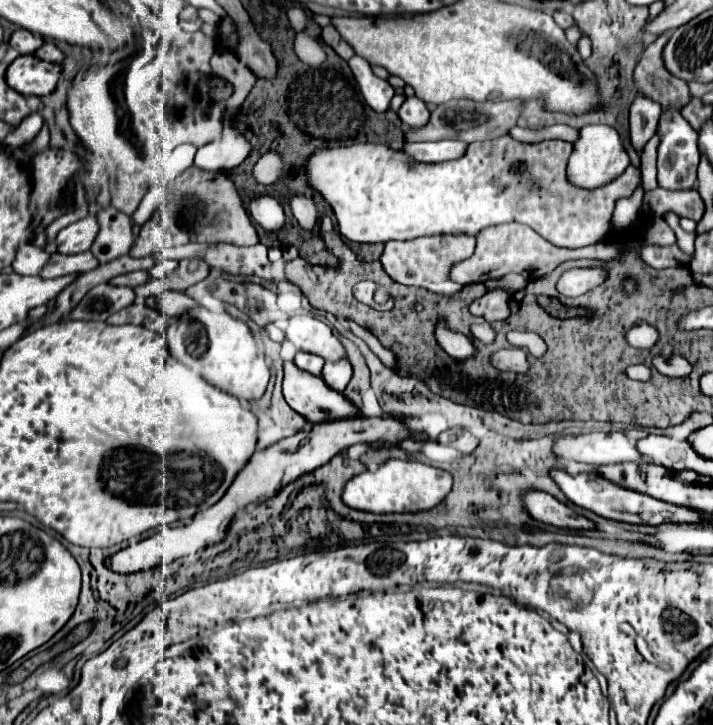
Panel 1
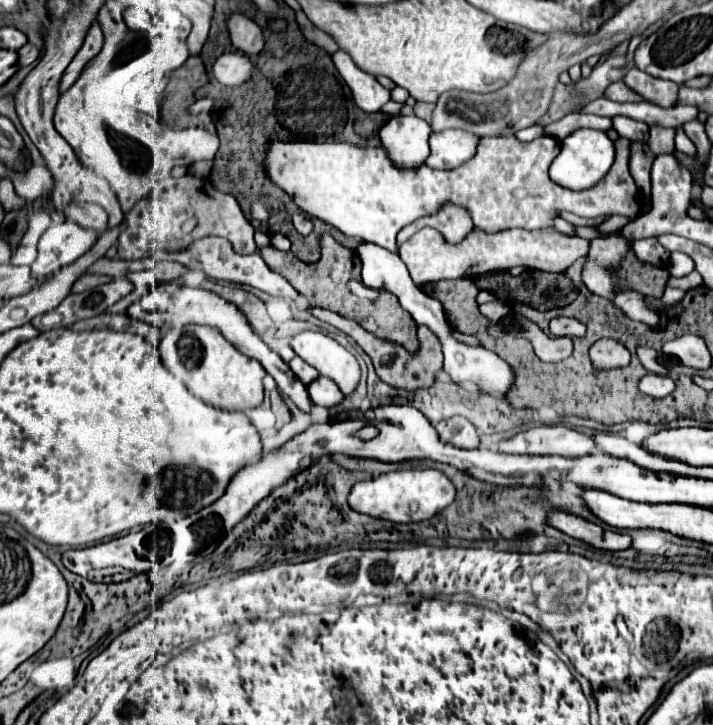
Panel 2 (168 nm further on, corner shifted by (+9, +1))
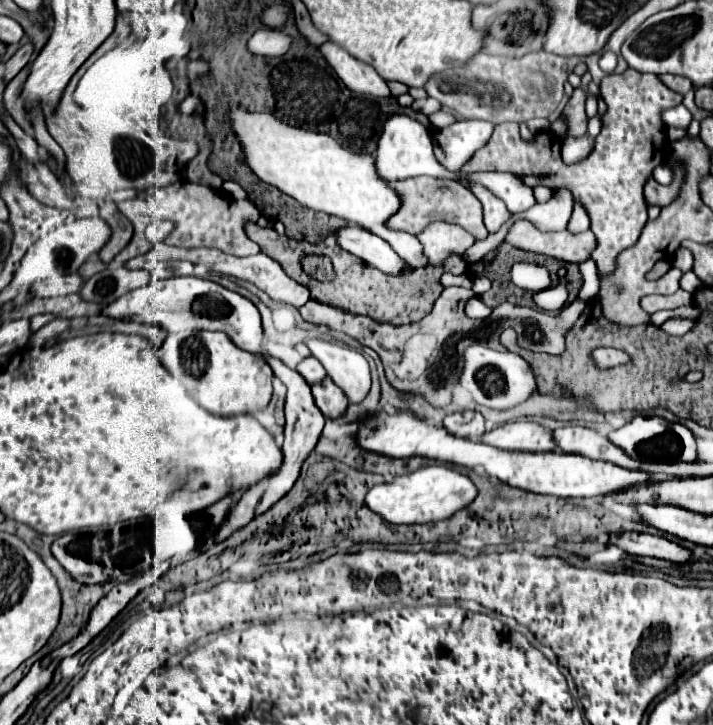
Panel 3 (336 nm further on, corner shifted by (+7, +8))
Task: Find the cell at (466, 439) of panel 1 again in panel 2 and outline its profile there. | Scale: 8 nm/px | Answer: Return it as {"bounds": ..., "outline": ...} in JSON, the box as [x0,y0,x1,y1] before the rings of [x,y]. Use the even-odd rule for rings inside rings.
{"bounds":[439,417,479,449],"outline":[[[463,417],[447,419],[445,425],[439,427],[439,437],[441,437],[441,441],[451,443],[453,447],[459,447],[459,449],[477,449],[477,445],[479,445],[475,427]]]}

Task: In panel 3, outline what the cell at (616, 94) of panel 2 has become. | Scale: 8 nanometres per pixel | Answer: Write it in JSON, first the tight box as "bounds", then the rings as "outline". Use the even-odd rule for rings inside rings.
{"bounds":[561,88,587,140],"outline":[[[577,88],[571,96],[571,100],[567,102],[567,106],[563,108],[561,116],[567,118],[567,134],[561,136],[561,140],[565,138],[579,138],[585,134],[587,130],[587,114],[583,110],[583,104],[585,104],[585,94],[581,88]]]}

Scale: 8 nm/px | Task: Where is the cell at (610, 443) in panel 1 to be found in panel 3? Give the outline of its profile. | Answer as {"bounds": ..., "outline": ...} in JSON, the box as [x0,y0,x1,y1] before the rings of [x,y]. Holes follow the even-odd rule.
{"bounds":[481,422,553,452],"outline":[[[507,422],[481,436],[483,444],[509,452],[551,452],[553,432],[533,422]]]}

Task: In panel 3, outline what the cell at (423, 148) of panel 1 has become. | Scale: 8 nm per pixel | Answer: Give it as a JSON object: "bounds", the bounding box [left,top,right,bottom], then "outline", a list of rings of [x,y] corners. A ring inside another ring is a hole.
{"bounds":[435,120,495,172],"outline":[[[459,120],[435,134],[435,156],[451,172],[461,170],[461,166],[483,148],[495,124],[487,120]]]}

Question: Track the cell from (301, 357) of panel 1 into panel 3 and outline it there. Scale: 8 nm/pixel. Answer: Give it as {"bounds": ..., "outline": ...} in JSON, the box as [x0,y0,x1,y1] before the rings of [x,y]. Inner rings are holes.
{"bounds":[297,356,327,386],"outline":[[[313,356],[305,358],[305,360],[297,366],[297,370],[299,370],[299,374],[307,380],[307,384],[309,384],[309,386],[319,384],[319,382],[327,376],[327,372],[325,372],[323,364],[321,364],[317,358],[313,358]]]}

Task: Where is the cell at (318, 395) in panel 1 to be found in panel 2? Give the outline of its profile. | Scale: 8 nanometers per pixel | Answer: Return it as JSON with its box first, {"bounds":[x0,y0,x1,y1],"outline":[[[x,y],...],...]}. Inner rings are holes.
{"bounds":[127,283,313,413],"outline":[[[161,283],[161,285],[155,285],[147,295],[143,295],[137,303],[133,303],[129,309],[127,309],[127,315],[129,317],[137,317],[141,321],[147,321],[155,327],[159,327],[161,331],[167,331],[167,329],[173,329],[175,325],[189,325],[189,323],[197,323],[197,325],[211,325],[211,327],[217,327],[223,337],[227,341],[231,341],[241,353],[245,353],[247,357],[251,359],[257,359],[263,369],[273,375],[273,379],[277,381],[277,387],[279,391],[289,399],[293,401],[293,405],[297,409],[301,409],[303,413],[309,413],[311,407],[313,407],[313,401],[307,393],[307,387],[299,381],[299,377],[295,377],[295,373],[291,373],[289,365],[277,355],[273,353],[249,327],[245,315],[233,307],[229,301],[223,301],[221,297],[217,297],[215,293],[211,291],[205,291],[205,289],[191,289],[191,287],[179,287],[175,283]]]}

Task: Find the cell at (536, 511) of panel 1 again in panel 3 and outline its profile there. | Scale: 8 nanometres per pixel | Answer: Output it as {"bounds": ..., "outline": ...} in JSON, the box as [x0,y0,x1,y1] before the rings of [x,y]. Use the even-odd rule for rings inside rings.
{"bounds":[609,532,695,564],"outline":[[[631,532],[631,534],[621,534],[617,538],[609,538],[609,542],[633,556],[651,556],[673,564],[687,564],[695,560],[695,554],[691,550],[667,540],[665,536]]]}

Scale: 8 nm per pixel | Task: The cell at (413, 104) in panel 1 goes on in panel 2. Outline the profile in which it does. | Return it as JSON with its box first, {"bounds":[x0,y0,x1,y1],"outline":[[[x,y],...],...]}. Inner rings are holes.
{"bounds":[381,115,431,169],"outline":[[[395,115],[381,127],[381,141],[397,165],[409,169],[425,163],[431,127],[417,115]]]}

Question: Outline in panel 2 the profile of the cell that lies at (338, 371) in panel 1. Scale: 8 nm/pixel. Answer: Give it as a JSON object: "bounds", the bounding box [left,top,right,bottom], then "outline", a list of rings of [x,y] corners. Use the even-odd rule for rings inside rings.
{"bounds":[307,377,343,407],"outline":[[[317,377],[307,387],[307,391],[309,391],[311,401],[315,401],[315,405],[321,405],[321,407],[333,407],[343,399],[343,393],[339,391],[337,383],[327,377]]]}

